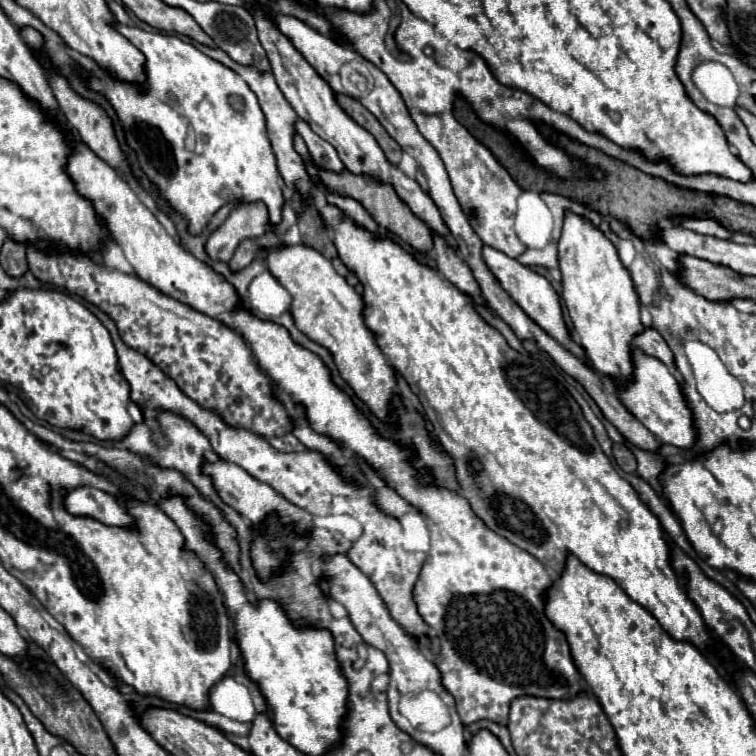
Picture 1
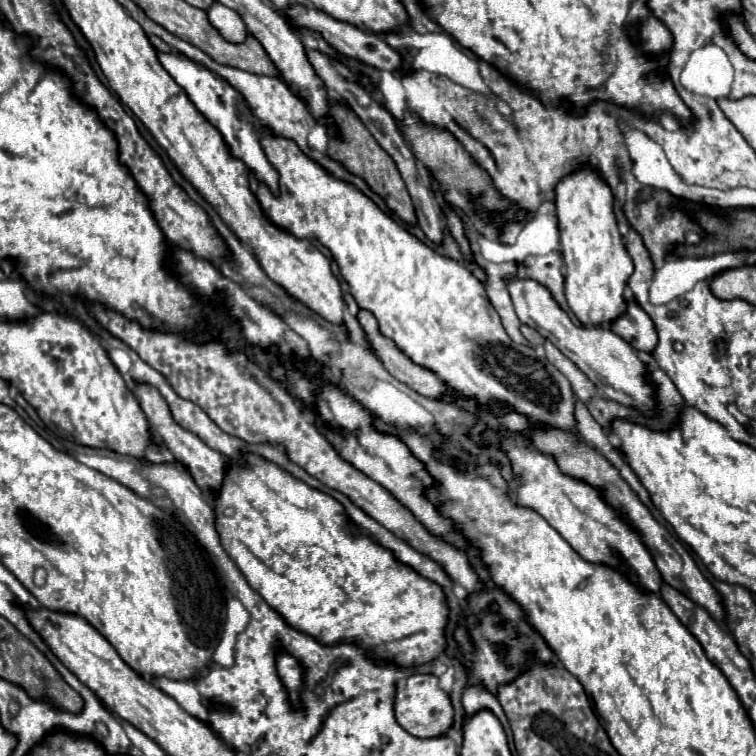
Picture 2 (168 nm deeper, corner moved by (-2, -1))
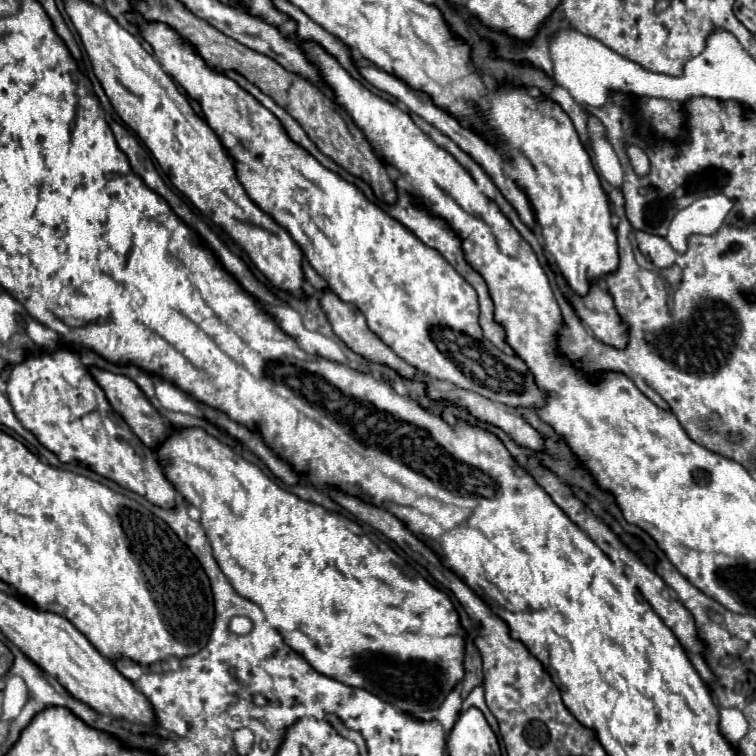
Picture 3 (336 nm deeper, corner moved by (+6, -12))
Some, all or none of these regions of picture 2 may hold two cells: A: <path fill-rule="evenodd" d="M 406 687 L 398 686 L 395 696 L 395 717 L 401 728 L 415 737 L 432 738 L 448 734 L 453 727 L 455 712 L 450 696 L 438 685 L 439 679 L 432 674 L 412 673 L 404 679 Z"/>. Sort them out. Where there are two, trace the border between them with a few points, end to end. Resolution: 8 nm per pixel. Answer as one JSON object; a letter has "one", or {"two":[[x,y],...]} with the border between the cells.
{"A":"one"}

